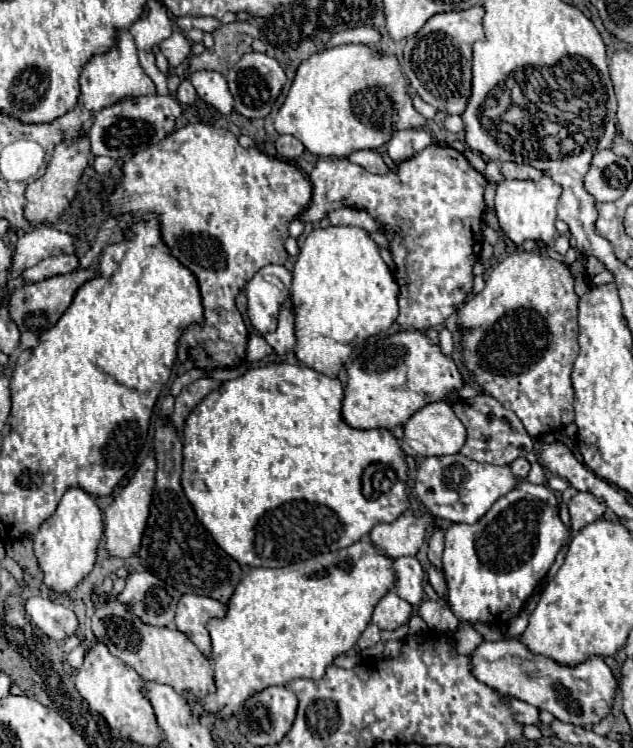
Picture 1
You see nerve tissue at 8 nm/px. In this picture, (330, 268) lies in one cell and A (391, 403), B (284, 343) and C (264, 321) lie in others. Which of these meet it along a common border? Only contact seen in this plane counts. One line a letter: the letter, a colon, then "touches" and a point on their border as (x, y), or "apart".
A: touches (372, 336)
B: touches (293, 323)
C: touches (290, 285)

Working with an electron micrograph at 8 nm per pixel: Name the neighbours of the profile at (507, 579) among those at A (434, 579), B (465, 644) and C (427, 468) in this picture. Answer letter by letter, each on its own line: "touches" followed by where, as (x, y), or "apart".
A: touches (446, 584)
B: touches (466, 624)
C: touches (487, 510)

